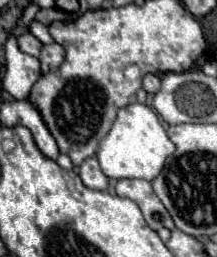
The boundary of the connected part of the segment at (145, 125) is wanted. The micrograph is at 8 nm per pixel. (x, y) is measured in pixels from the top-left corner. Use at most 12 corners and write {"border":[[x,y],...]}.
{"border":[[143,103],[117,111],[97,159],[111,179],[153,181],[175,145]]}

